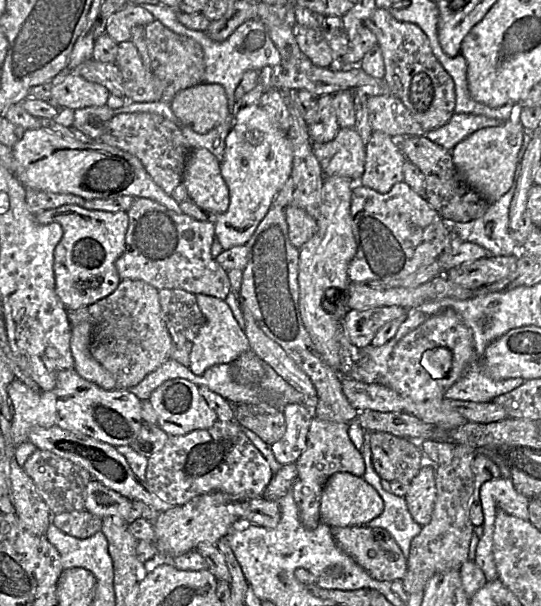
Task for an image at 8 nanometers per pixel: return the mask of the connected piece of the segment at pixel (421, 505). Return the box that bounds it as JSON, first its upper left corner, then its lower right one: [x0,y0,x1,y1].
[404,462,436,527]

